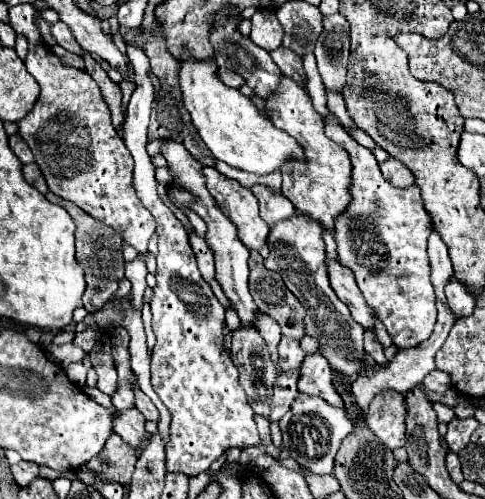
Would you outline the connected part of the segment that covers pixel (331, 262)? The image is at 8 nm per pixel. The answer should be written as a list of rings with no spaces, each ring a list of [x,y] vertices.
[[[327,259],[325,261],[327,271],[329,271],[329,281],[333,291],[337,293],[337,297],[349,307],[353,319],[357,323],[361,323],[365,329],[373,329],[373,315],[375,311],[371,311],[371,307],[367,307],[353,273],[349,271],[349,267],[343,267],[339,263],[339,259]]]

